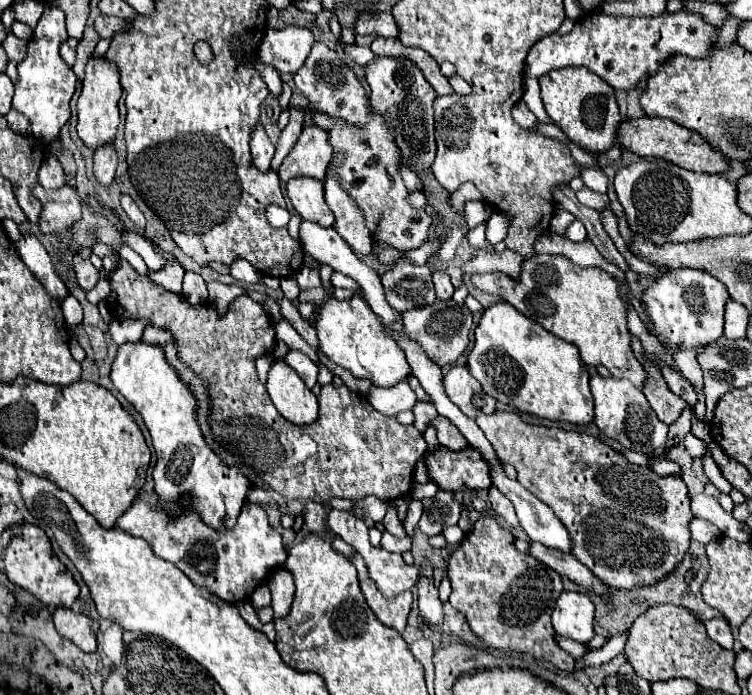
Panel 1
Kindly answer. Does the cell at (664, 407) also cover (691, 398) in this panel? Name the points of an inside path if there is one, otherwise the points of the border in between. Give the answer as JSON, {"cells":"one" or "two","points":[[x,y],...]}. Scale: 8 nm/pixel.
{"cells":"two","points":[[660,371],[669,390],[685,400],[688,407]]}

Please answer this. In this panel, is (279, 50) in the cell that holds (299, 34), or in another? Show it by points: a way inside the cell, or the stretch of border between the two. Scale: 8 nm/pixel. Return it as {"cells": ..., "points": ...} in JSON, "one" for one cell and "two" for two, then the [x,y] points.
{"cells":"one","points":[[286,41]]}

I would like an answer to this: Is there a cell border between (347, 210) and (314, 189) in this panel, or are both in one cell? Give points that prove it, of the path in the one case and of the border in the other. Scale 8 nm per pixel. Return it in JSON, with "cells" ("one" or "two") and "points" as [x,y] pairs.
{"cells":"two","points":[[323,182],[325,201],[335,218],[333,227]]}

